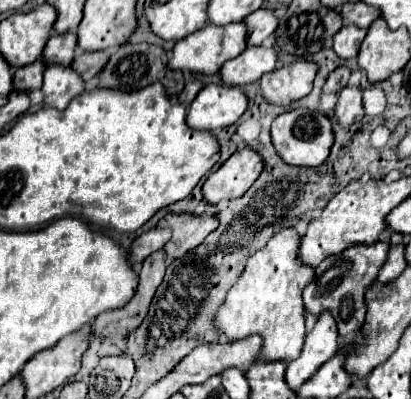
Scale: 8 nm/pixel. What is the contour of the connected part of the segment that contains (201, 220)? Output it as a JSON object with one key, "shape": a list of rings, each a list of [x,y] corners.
{"shape":[[[166,213],[158,227],[170,227],[172,229],[172,239],[166,243],[164,251],[168,257],[182,257],[190,249],[198,247],[216,227],[218,227],[218,217],[214,215],[192,215],[192,213]]]}

